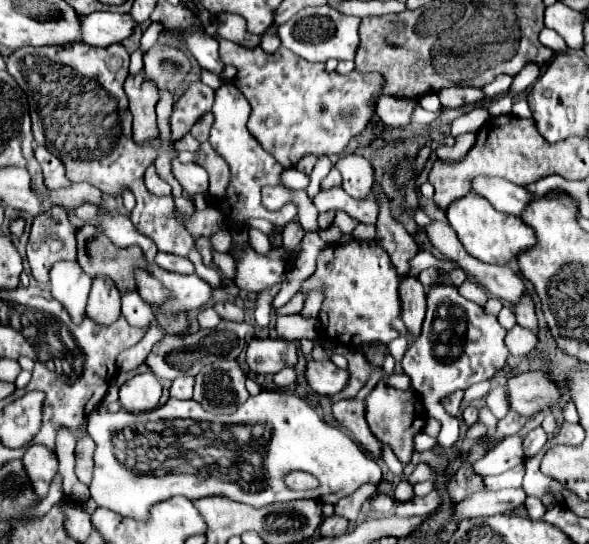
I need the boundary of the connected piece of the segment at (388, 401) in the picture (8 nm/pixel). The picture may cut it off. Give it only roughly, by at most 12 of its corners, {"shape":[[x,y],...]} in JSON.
{"shape":[[379,382],[365,420],[403,464],[427,412],[413,390]]}

